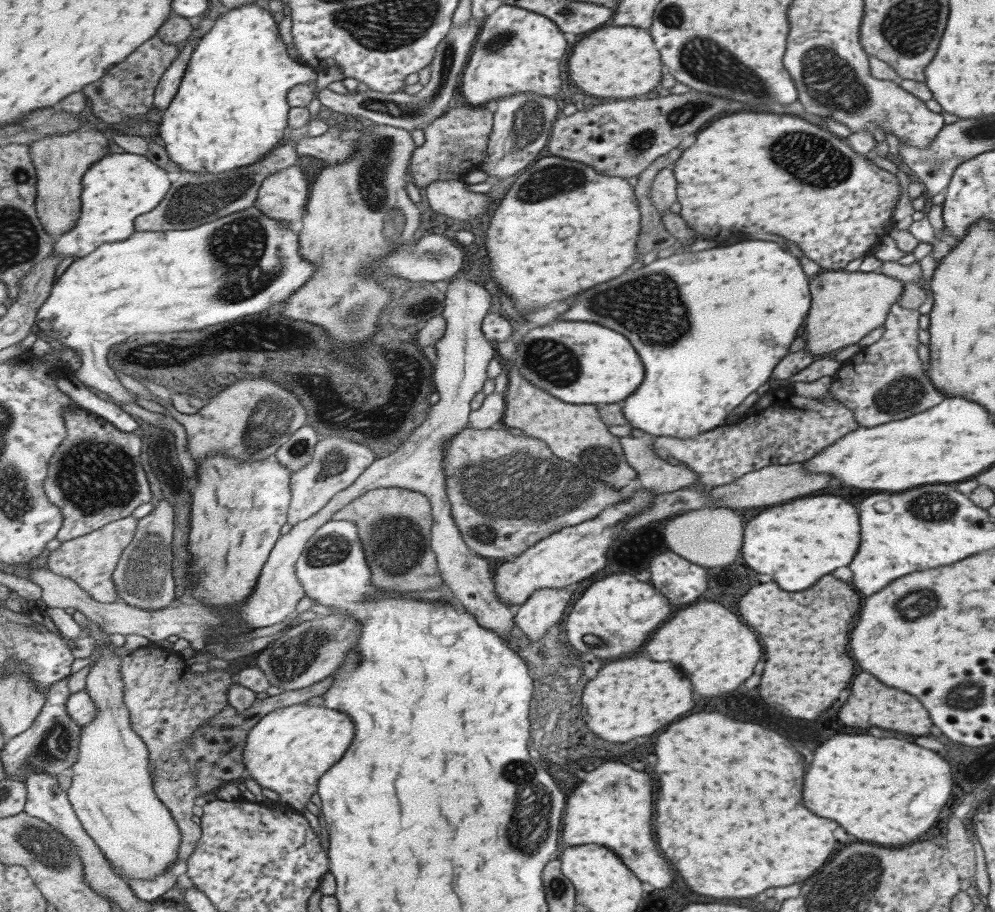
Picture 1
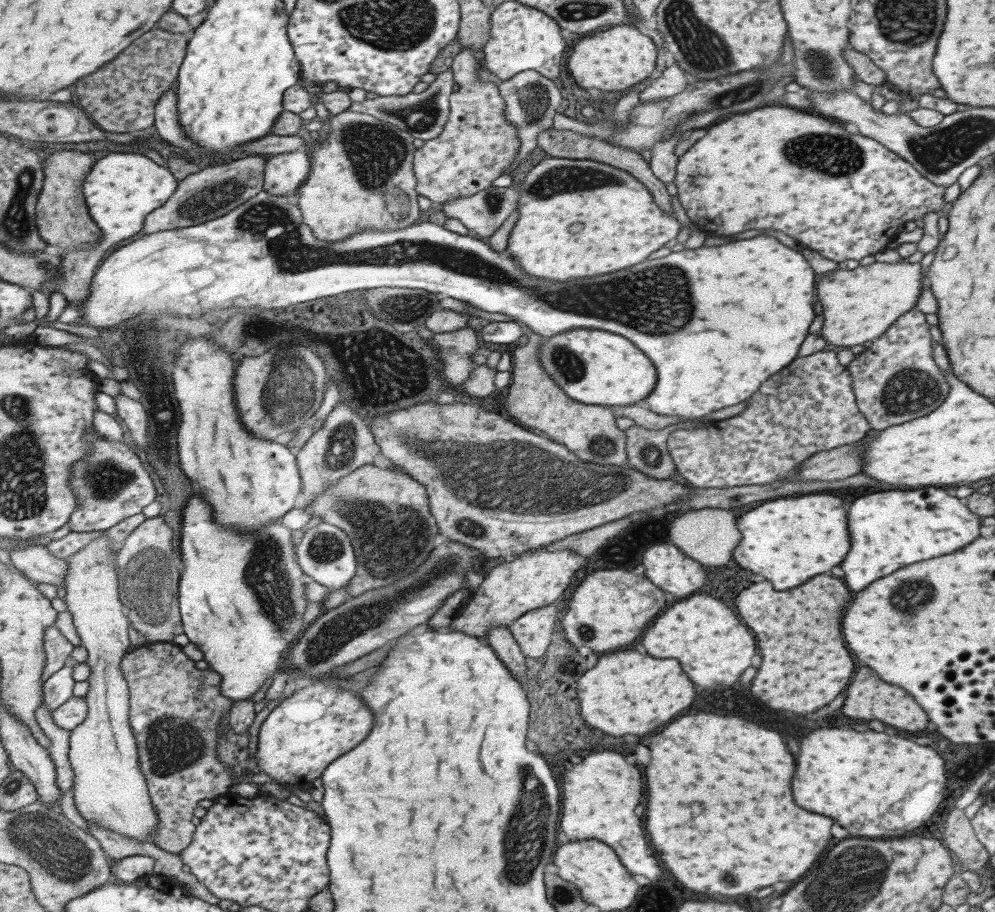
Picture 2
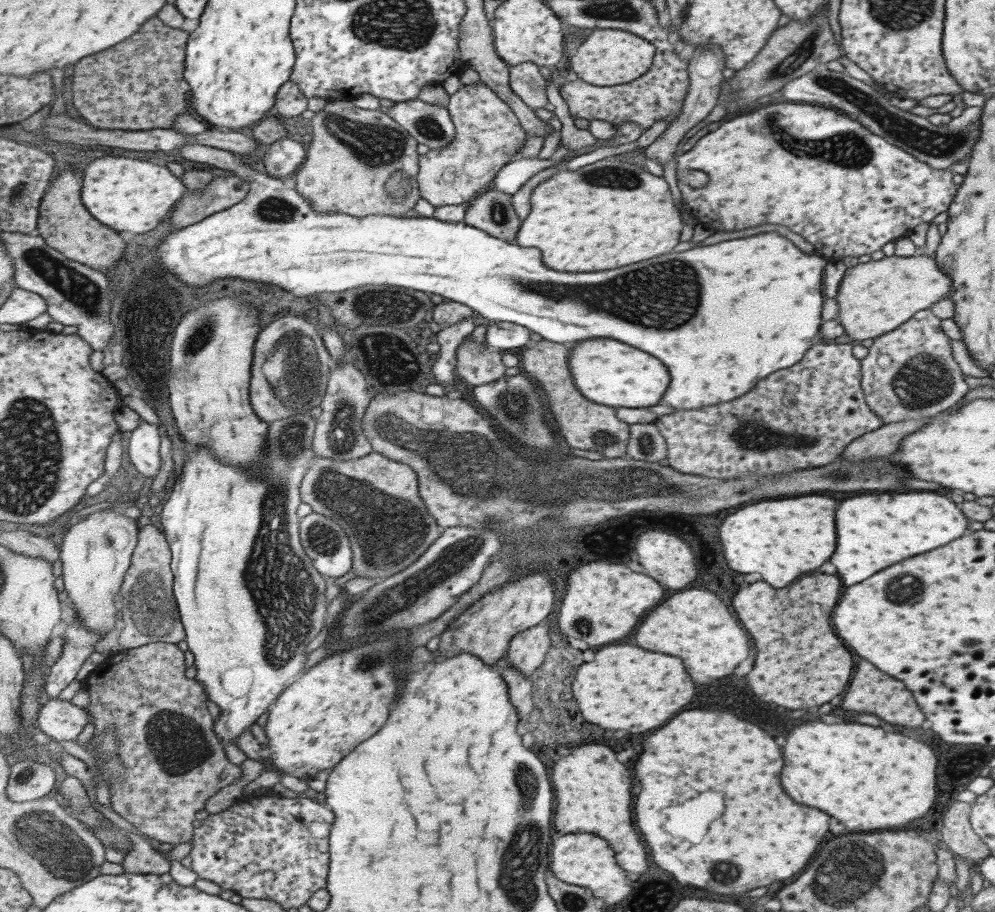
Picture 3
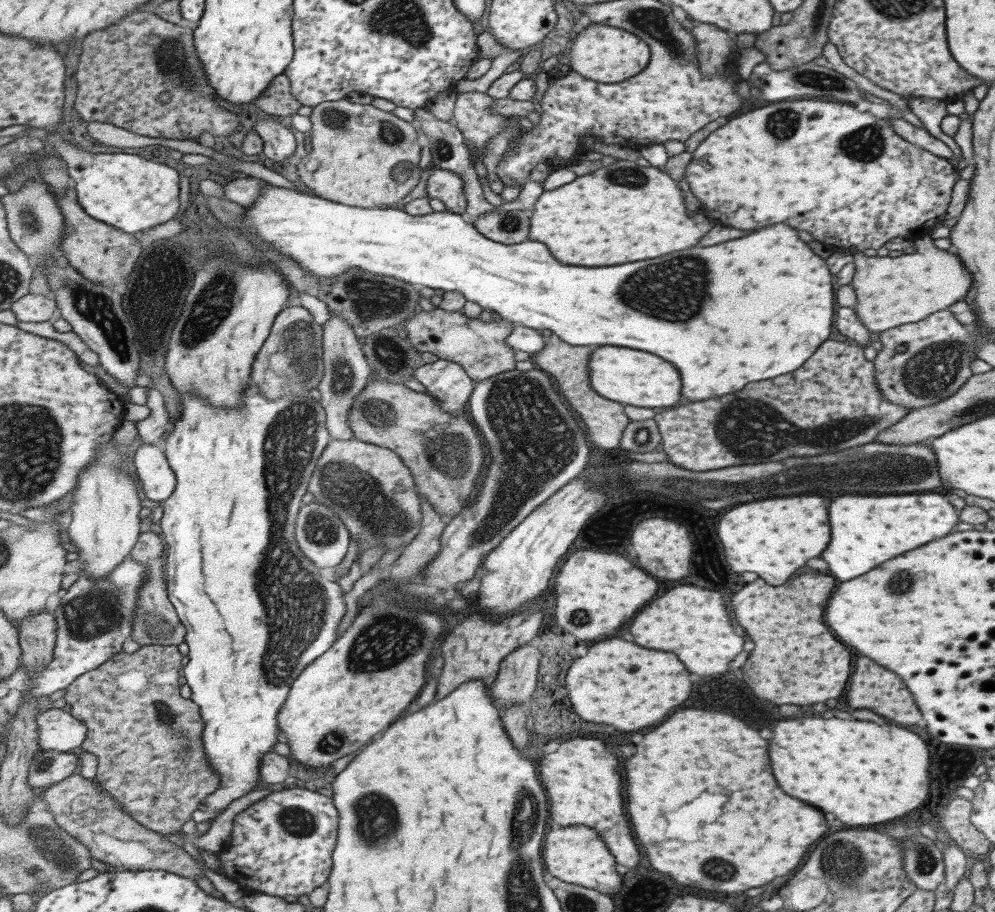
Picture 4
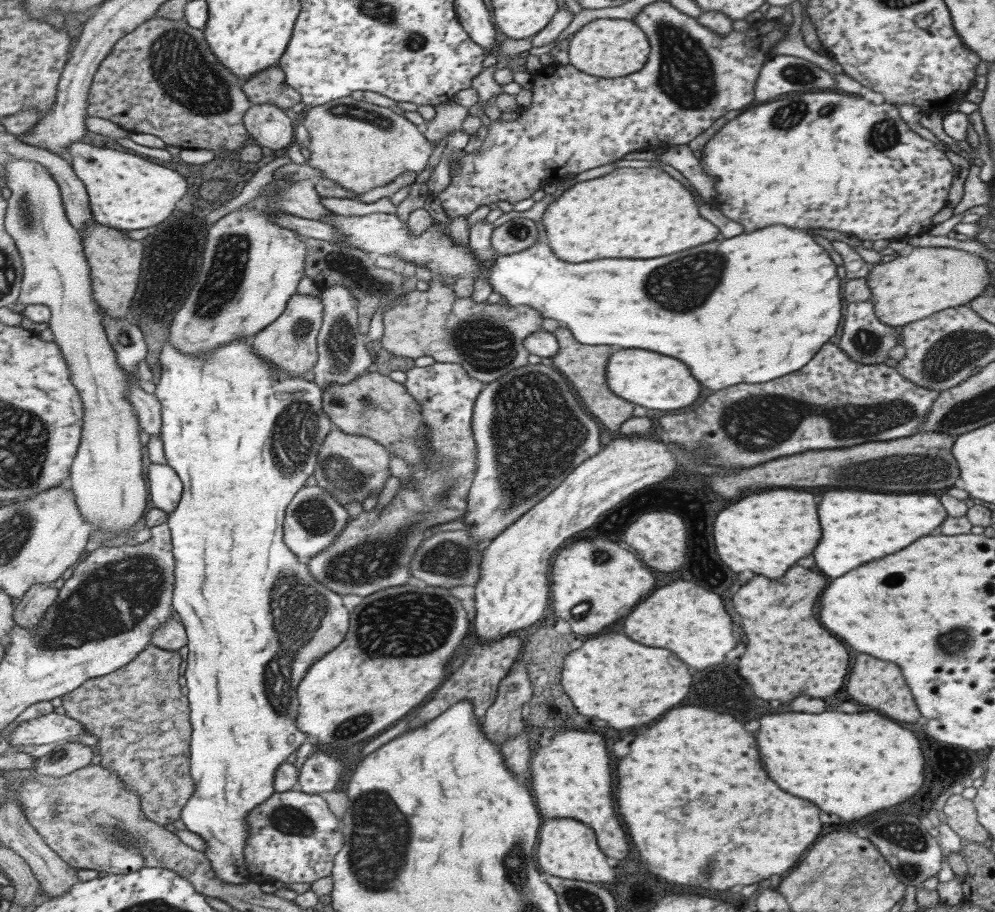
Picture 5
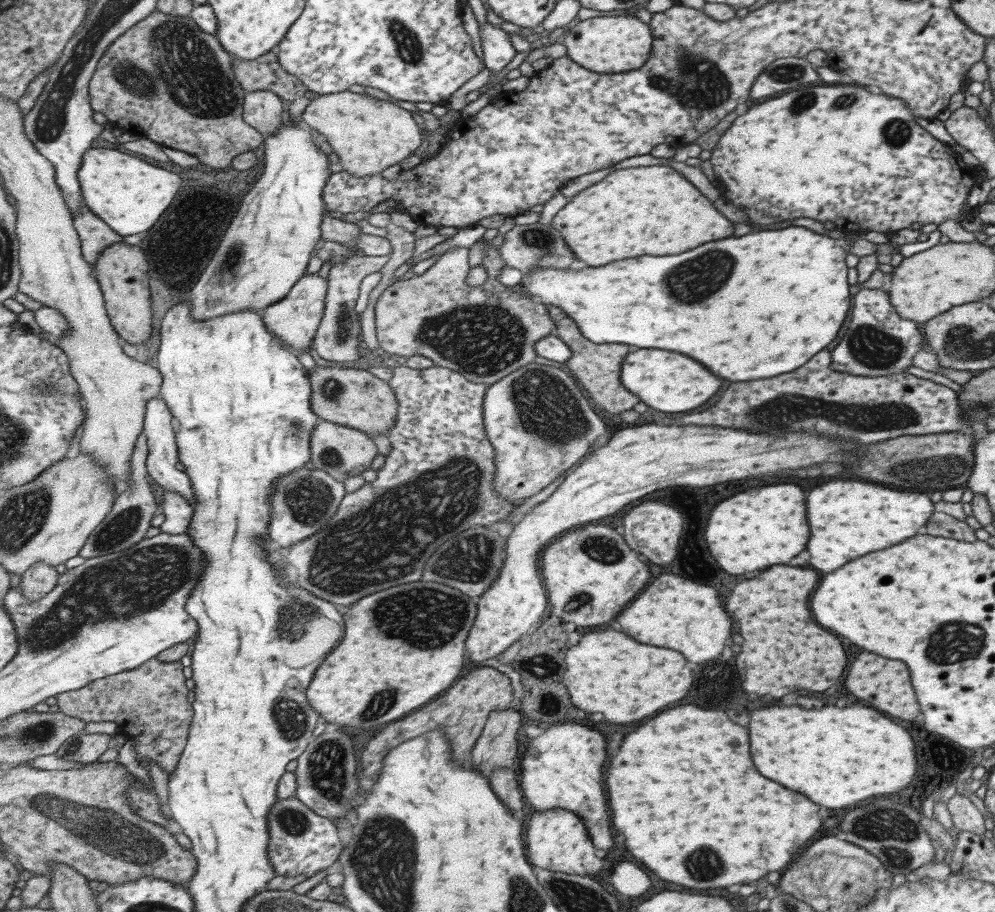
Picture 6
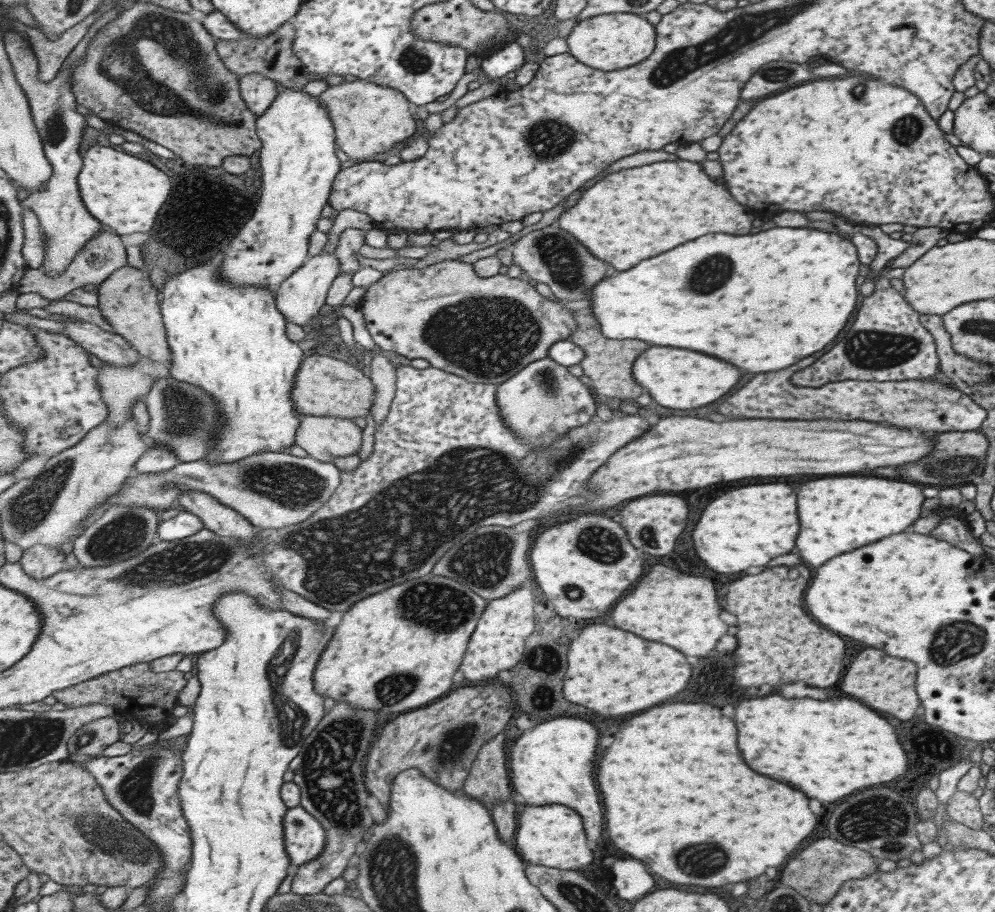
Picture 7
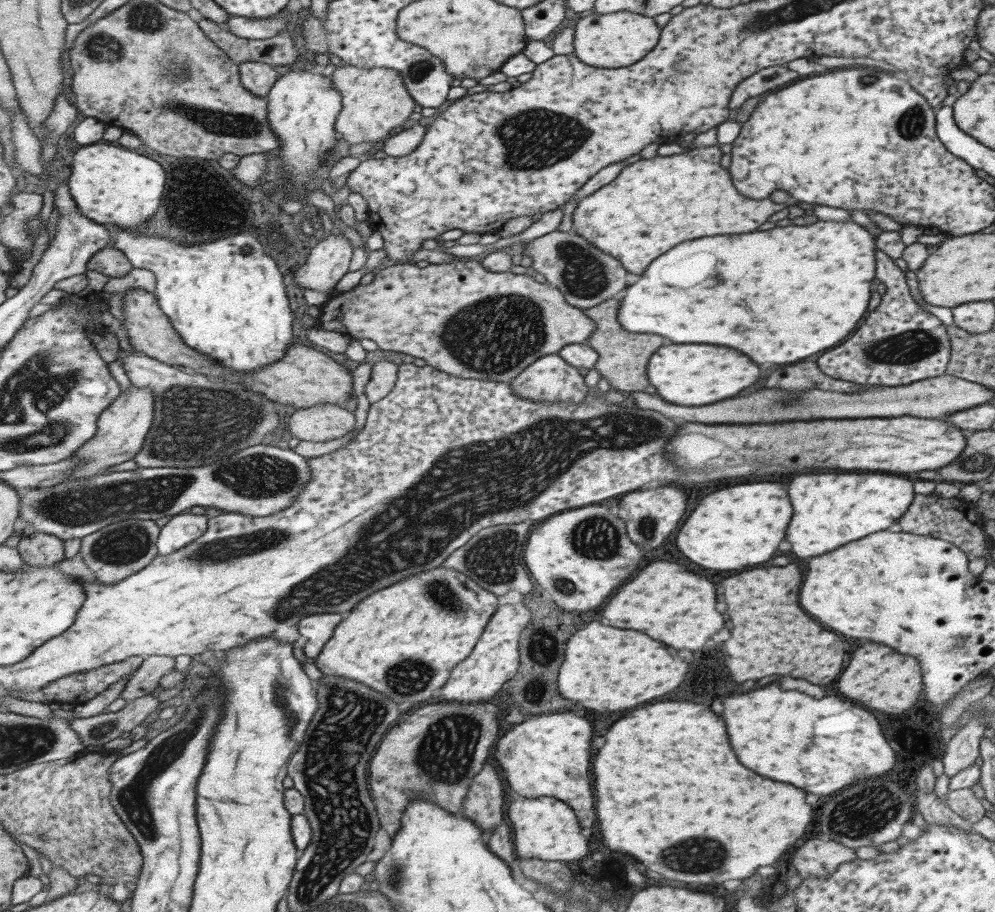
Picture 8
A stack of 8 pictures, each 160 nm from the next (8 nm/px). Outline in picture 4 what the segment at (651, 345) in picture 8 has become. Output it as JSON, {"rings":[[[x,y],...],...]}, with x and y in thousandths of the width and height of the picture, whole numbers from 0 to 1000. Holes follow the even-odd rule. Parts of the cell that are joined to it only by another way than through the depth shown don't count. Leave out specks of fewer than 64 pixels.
{"rings":[[[554,366],[547,372],[546,382],[536,388],[534,395],[540,404],[546,405],[546,408],[550,408],[558,416],[559,423],[566,431],[566,438],[570,439],[571,446],[578,452],[579,458],[585,461],[591,485],[595,485],[596,489],[608,493],[620,492],[625,471],[632,465],[633,461],[626,453],[626,443],[606,439],[596,425],[592,425],[592,395],[590,395],[593,393],[592,388],[596,388],[594,378],[574,379]]]}

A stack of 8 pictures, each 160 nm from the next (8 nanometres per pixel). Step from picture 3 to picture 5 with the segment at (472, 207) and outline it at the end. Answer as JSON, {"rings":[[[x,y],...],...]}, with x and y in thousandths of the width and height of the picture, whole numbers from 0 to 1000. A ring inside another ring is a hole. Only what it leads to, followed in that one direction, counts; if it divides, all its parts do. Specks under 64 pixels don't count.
{"rings":[[[518,238],[497,249],[494,269],[501,281],[514,281],[534,272],[540,263],[538,241]]]}

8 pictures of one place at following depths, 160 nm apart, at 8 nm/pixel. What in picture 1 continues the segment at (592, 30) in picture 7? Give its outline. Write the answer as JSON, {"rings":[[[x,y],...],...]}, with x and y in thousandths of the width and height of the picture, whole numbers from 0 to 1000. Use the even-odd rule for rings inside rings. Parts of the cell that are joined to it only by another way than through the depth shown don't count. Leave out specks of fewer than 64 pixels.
{"rings":[[[612,27],[602,31],[582,44],[574,55],[574,79],[572,86],[580,96],[584,96],[590,105],[604,107],[636,109],[652,103],[658,94],[662,98],[664,88],[663,59],[656,53],[655,42],[650,33],[643,31]]]}

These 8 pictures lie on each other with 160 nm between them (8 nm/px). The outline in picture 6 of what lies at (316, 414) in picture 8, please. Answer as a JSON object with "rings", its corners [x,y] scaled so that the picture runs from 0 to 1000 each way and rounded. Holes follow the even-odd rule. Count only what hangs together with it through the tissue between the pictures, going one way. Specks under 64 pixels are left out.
{"rings":[[[323,461],[317,468],[313,481],[313,491],[314,509],[343,529],[349,529],[351,522],[361,522],[367,515],[371,515],[375,504],[379,502],[379,496],[382,496],[377,481],[368,474],[327,461]]]}

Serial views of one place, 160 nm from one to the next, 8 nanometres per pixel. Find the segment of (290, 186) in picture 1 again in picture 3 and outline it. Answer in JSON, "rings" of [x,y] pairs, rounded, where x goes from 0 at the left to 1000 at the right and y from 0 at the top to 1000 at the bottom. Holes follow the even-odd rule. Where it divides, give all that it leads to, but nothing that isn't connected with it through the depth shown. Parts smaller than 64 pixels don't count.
{"rings":[[[287,150],[270,160],[264,179],[272,194],[284,195],[298,191],[308,174],[309,159]]]}

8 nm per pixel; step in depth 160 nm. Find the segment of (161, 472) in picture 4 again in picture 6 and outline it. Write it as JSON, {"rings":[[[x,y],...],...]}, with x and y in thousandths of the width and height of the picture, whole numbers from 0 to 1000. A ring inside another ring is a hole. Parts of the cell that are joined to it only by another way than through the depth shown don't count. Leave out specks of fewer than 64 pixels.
{"rings":[[[163,534],[163,564],[166,570],[161,580],[172,586],[186,586],[195,567],[195,555],[178,538]]]}

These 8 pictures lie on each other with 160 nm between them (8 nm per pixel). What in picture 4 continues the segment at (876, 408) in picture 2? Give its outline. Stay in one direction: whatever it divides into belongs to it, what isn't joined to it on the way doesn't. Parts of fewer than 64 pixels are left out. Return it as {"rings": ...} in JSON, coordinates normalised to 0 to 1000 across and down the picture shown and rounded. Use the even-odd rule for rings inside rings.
{"rings":[[[952,339],[940,341],[922,353],[910,354],[884,364],[882,373],[885,375],[885,383],[876,395],[878,418],[885,435],[895,443],[903,443],[916,450],[942,443],[963,430],[963,425],[977,411],[974,397],[981,393],[978,385],[979,370],[974,367],[970,355],[960,351]]]}

